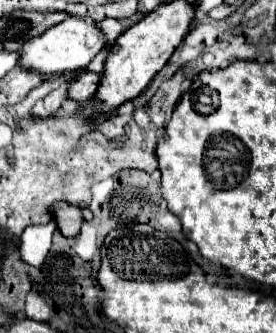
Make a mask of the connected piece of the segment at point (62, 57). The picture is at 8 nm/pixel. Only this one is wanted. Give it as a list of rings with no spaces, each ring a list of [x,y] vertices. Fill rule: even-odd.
[[[67,17],[65,21],[49,27],[35,39],[29,39],[19,55],[19,67],[29,69],[41,75],[61,75],[85,69],[87,63],[103,49],[103,33],[97,31],[93,23],[87,23],[79,17]]]

